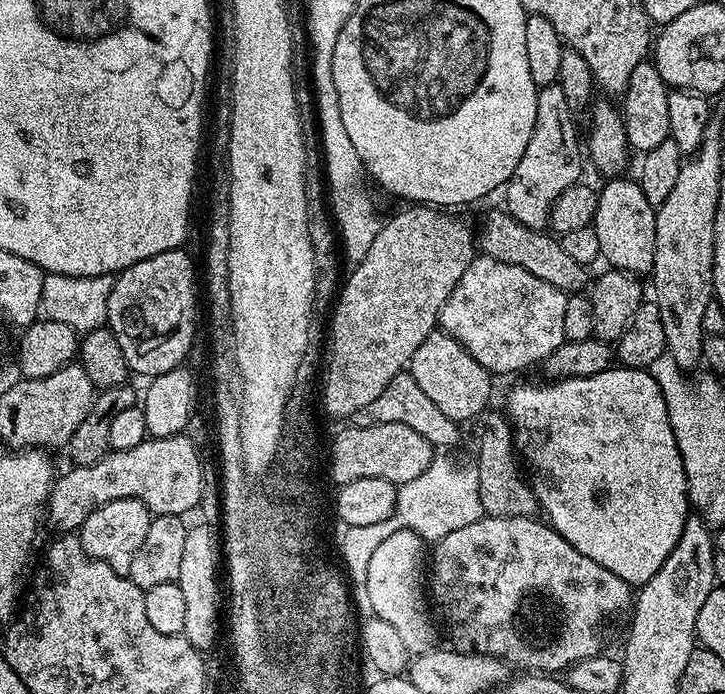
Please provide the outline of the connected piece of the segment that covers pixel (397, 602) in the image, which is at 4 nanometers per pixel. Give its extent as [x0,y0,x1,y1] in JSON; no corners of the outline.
[362,528,437,653]

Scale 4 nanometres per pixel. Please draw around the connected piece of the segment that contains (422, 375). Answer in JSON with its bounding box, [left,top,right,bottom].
[410,330,493,422]

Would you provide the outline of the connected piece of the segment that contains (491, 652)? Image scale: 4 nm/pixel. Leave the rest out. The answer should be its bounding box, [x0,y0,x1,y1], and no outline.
[430,515,633,674]

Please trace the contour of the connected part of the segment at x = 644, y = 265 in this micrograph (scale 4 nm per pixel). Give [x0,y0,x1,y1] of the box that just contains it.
[594,178,657,274]

